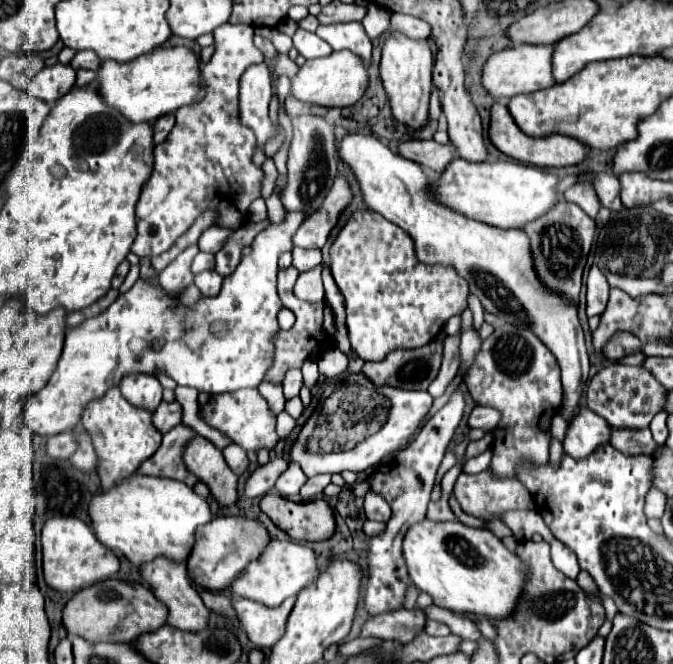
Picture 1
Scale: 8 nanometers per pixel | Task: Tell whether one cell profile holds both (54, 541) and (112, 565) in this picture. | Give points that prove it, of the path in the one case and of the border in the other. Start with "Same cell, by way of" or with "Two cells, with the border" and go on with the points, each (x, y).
Same cell, by way of (63, 552), (75, 555)

